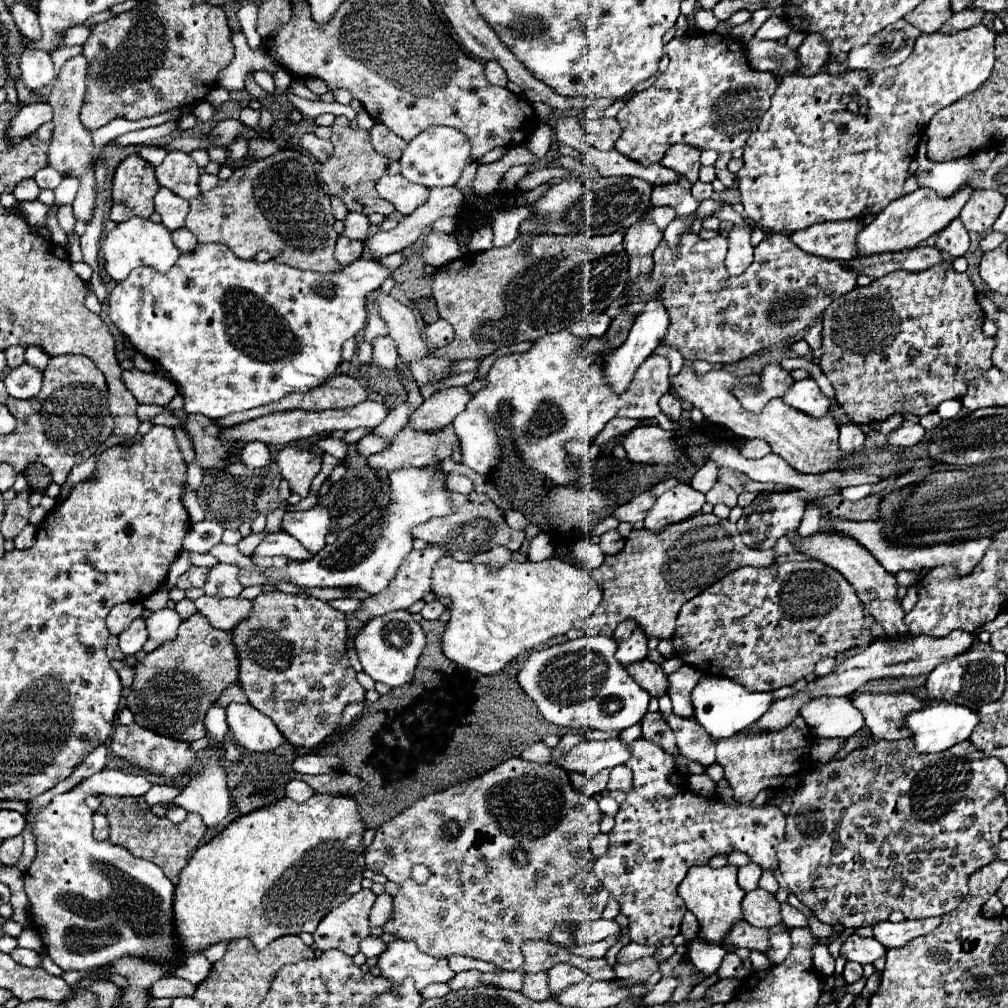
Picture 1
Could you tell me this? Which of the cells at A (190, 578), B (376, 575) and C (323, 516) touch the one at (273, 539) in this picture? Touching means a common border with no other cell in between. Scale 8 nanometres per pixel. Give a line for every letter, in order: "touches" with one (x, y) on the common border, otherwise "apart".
A: apart
B: touches (302, 561)
C: touches (299, 541)

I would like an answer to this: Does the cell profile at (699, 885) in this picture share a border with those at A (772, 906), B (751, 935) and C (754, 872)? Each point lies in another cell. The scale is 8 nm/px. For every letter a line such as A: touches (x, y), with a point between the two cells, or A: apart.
A: touches (741, 906)
B: touches (729, 930)
C: touches (737, 881)

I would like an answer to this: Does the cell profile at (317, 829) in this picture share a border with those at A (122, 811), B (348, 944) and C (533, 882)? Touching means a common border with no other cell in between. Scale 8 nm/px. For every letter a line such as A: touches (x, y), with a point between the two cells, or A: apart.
A: touches (185, 865)
B: touches (334, 908)
C: touches (364, 859)

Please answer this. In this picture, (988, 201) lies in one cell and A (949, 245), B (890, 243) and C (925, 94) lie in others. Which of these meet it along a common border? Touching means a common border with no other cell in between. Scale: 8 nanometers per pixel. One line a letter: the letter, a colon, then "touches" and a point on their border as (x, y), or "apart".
A: touches (963, 225)
B: touches (965, 203)
C: apart

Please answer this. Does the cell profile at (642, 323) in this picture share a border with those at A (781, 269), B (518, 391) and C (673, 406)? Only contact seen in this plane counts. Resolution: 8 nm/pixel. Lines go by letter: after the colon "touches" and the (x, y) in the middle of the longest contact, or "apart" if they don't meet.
A: touches (665, 310)
B: touches (630, 382)
C: apart

